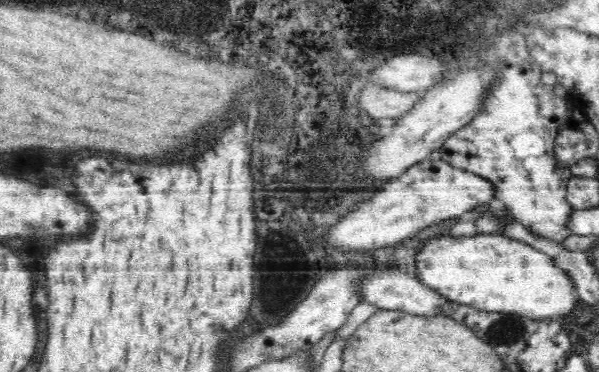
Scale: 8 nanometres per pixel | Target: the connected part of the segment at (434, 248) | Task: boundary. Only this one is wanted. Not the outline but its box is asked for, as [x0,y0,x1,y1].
[416,235,578,320]

